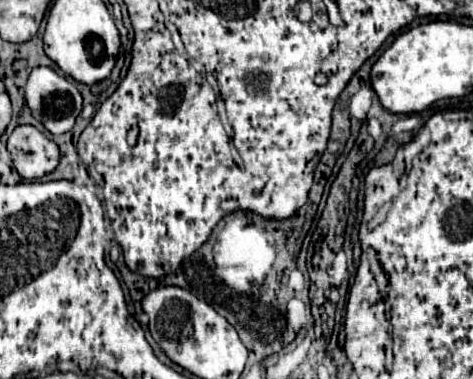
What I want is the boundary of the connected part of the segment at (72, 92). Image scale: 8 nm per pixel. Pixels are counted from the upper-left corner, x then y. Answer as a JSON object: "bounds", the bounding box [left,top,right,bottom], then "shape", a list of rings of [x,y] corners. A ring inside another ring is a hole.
{"bounds":[26,68,82,134],"shape":[[[34,68],[26,82],[26,104],[32,110],[32,116],[52,134],[70,132],[80,110],[82,110],[82,96],[78,88],[62,74],[56,74],[52,68]]]}

